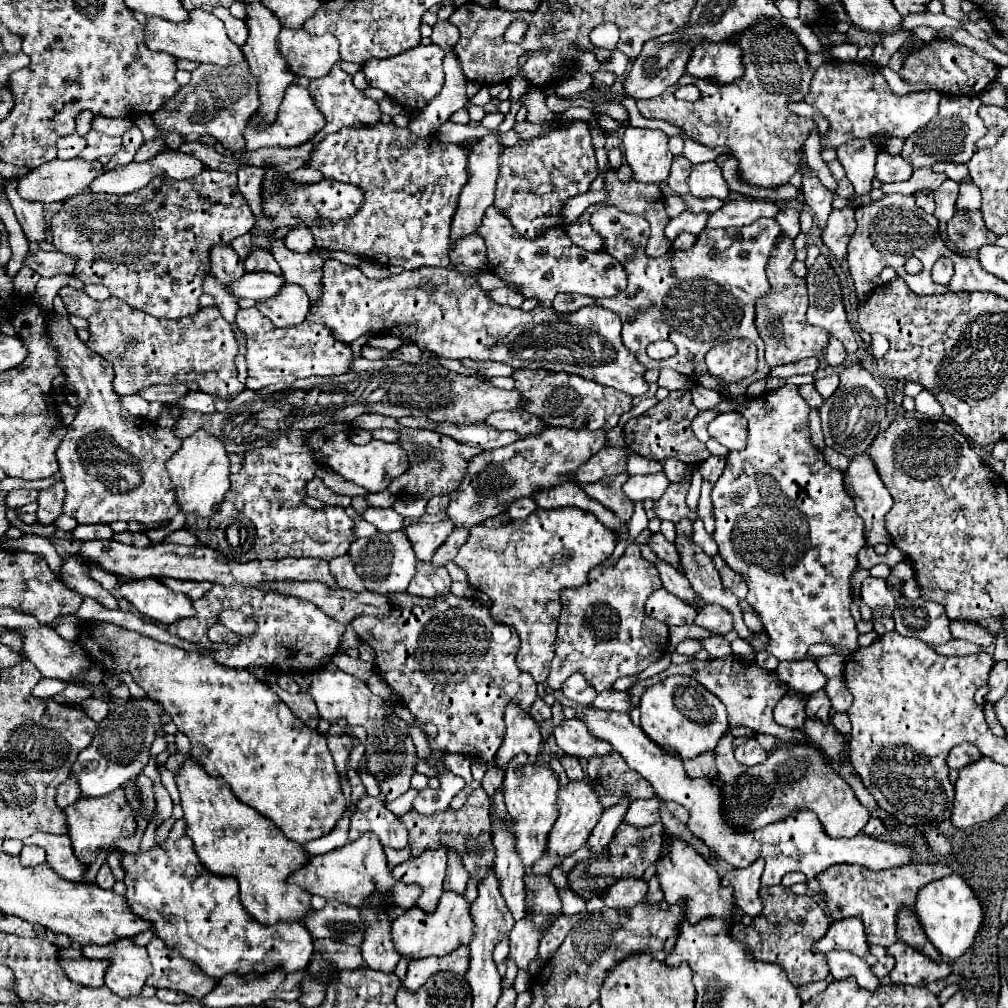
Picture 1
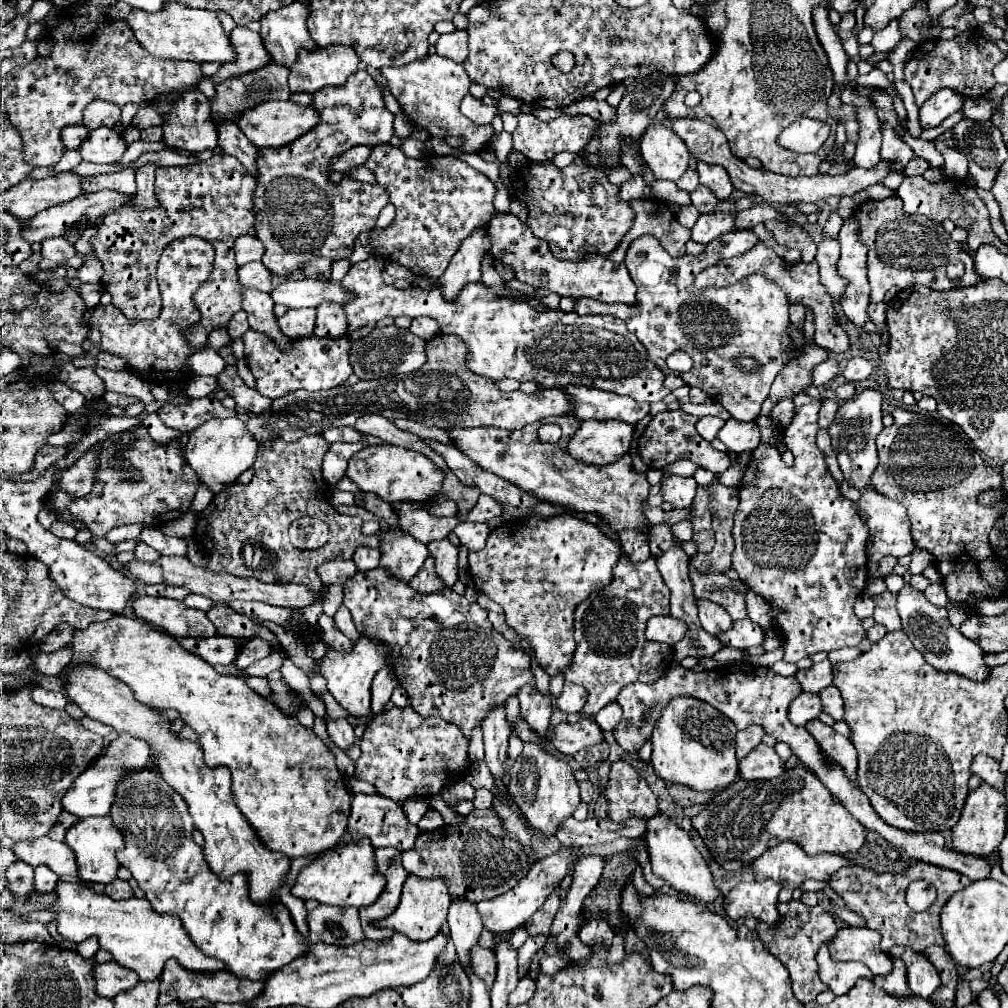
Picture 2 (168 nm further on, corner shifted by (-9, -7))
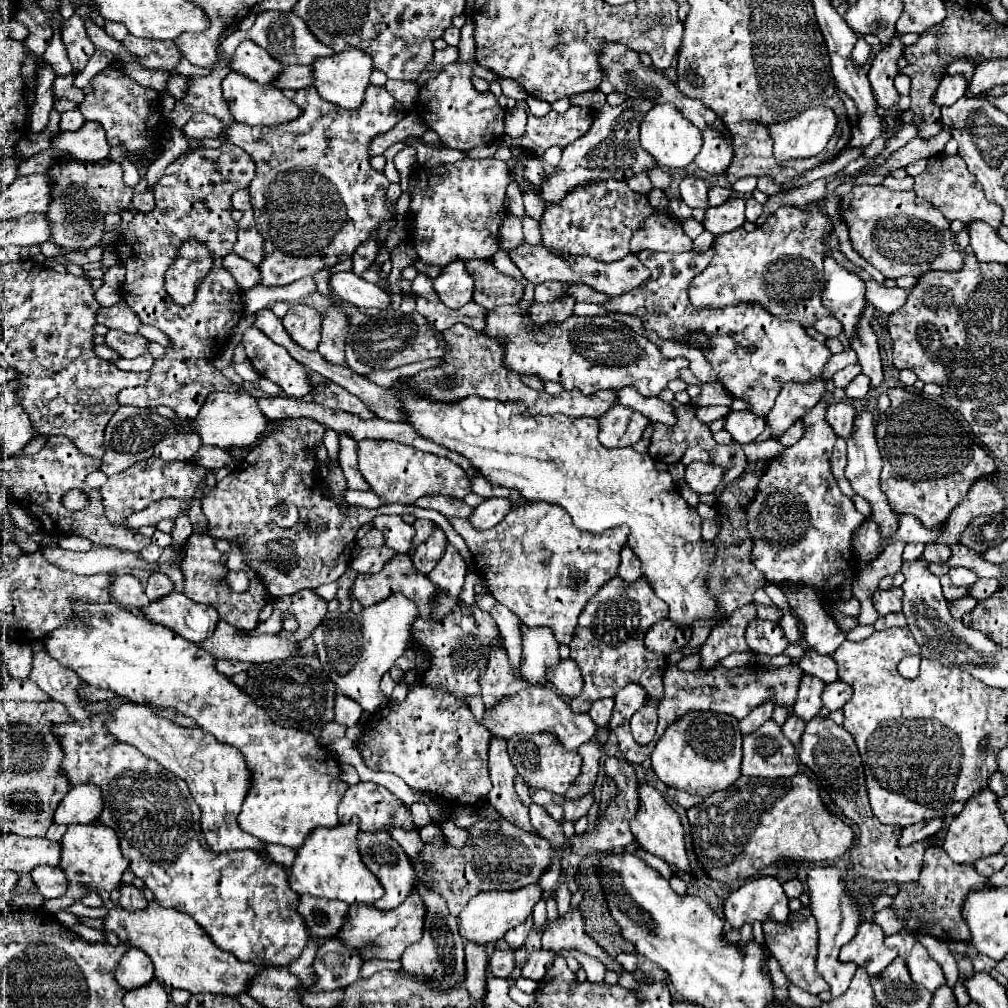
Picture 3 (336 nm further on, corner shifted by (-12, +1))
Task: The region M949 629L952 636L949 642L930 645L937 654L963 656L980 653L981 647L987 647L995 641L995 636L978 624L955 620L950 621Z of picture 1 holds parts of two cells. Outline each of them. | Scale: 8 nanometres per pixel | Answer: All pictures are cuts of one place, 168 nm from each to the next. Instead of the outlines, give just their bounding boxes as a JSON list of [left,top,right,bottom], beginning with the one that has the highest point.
[[949,620,995,647],[930,639,981,656]]

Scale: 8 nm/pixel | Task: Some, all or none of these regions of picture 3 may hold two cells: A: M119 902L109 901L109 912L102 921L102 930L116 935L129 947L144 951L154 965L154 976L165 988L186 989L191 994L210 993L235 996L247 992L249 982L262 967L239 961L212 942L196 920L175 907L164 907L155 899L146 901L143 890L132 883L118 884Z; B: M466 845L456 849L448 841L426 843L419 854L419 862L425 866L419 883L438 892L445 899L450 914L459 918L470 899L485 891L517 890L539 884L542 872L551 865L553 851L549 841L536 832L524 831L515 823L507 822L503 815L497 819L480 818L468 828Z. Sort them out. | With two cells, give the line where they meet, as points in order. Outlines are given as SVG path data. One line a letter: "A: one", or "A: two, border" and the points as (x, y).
A: two, border (149, 902), (146, 906), (136, 910), (127, 910), (118, 903)
B: one

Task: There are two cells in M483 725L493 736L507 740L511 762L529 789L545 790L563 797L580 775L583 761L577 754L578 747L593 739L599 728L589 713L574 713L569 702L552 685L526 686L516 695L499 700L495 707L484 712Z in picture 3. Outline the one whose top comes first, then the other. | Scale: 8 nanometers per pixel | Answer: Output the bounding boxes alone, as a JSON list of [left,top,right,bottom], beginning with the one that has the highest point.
[[483,685,599,751],[507,733,582,796]]

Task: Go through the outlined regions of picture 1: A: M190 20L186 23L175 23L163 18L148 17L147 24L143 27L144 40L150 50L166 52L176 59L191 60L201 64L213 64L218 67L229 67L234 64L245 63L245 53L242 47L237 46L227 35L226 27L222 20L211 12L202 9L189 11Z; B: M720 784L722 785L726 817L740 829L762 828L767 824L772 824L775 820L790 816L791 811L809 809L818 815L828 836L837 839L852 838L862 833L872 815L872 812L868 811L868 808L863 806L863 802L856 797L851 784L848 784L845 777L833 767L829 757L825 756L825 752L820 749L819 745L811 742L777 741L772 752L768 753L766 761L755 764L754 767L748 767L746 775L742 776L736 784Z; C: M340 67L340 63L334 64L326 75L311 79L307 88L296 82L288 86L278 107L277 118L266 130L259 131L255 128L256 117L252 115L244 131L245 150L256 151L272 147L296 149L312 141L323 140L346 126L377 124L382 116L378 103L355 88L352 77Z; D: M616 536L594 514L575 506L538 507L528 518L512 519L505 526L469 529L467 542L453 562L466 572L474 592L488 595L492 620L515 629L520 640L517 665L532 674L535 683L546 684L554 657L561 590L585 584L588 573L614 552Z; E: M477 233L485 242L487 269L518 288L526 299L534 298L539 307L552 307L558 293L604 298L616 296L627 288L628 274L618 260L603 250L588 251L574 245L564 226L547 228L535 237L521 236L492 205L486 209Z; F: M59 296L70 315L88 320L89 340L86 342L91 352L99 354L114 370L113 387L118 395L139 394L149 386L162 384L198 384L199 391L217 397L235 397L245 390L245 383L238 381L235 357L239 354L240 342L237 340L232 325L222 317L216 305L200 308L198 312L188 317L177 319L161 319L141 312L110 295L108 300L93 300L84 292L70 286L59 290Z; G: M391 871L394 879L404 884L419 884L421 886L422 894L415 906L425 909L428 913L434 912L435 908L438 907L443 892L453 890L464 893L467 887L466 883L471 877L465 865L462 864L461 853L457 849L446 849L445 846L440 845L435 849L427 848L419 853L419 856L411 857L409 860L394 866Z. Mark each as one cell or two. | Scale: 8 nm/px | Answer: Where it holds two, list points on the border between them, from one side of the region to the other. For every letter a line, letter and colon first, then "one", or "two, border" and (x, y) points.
A: one
B: one
C: two, border (307, 88), (307, 92), (325, 119), (324, 125), (313, 140)
D: one
E: one
F: one
G: two, border (447, 849), (446, 870), (442, 885), (445, 890)

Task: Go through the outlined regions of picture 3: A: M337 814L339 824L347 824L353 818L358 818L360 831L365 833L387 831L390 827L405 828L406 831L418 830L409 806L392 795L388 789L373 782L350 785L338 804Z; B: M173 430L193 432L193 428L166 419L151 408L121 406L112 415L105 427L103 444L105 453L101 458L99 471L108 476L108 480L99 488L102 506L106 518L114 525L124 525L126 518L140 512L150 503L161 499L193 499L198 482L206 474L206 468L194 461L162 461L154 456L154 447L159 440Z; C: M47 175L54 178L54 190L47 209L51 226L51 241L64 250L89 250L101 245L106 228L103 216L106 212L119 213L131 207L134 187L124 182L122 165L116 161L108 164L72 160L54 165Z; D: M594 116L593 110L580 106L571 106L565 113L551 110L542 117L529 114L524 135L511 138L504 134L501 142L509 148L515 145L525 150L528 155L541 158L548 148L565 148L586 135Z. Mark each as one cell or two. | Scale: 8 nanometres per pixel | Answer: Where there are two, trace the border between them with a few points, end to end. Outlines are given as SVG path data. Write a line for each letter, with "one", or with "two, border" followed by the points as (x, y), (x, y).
A: one
B: two, border (153, 456), (140, 459), (123, 470), (108, 476)
C: one
D: one

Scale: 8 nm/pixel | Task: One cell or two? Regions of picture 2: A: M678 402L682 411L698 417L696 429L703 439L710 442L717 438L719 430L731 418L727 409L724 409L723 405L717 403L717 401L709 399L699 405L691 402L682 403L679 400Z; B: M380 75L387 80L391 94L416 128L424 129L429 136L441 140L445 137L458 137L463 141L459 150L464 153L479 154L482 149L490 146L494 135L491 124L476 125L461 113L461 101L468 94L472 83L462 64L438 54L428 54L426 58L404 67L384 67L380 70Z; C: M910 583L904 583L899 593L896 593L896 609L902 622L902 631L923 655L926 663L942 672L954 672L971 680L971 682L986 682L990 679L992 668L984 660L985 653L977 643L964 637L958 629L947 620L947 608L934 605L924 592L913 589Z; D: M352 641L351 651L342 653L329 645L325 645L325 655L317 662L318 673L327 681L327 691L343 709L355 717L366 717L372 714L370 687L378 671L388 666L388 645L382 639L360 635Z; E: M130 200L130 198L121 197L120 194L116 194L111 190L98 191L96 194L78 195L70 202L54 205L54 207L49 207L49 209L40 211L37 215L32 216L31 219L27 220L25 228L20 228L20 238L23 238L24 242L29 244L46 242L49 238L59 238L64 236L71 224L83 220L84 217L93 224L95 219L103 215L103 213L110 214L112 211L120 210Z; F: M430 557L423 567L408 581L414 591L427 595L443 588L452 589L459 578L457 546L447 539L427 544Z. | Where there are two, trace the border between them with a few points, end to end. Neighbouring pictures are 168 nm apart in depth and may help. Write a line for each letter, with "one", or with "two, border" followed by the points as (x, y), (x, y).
A: two, border (698, 419), (701, 416), (712, 415), (720, 416), (725, 421)
B: one
C: one
D: one
E: one
F: two, border (430, 556), (434, 559), (434, 574), (443, 583), (444, 587)

